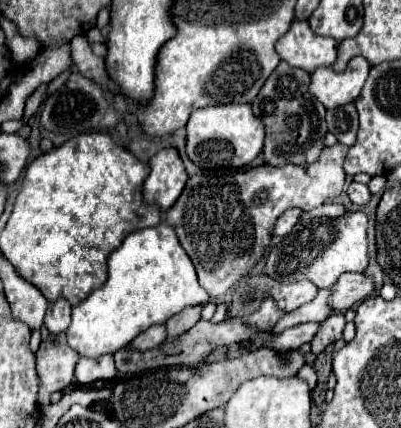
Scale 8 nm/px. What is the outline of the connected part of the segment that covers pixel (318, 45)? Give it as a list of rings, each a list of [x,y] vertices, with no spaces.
[[[293,20],[291,28],[275,44],[281,60],[291,66],[313,72],[319,66],[331,66],[337,58],[337,40],[319,36],[307,20]]]

